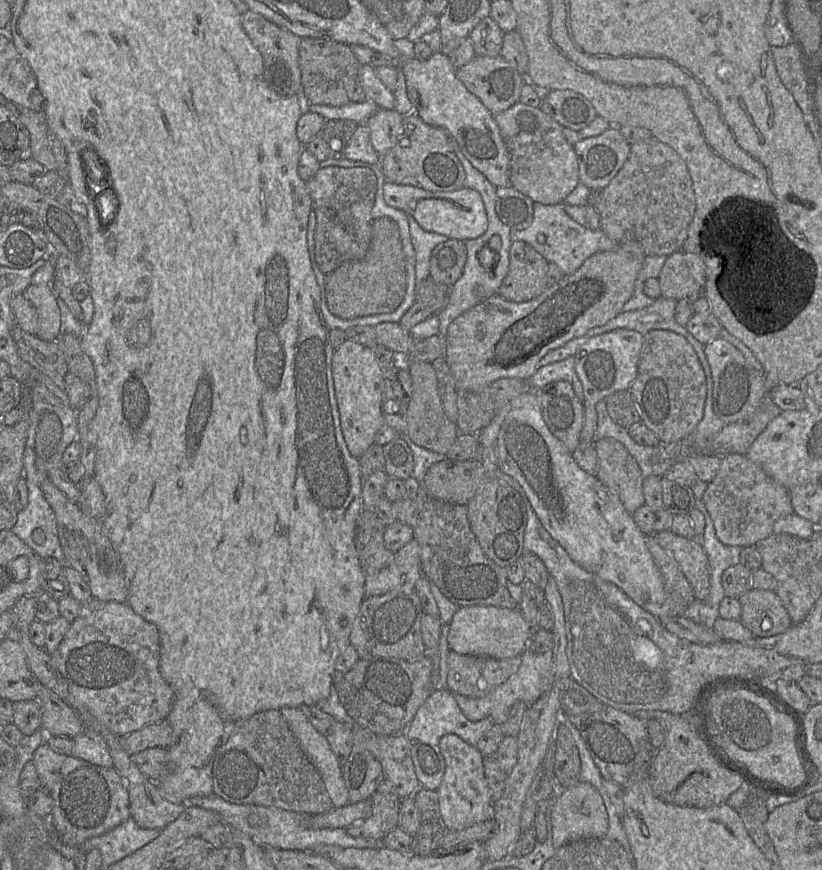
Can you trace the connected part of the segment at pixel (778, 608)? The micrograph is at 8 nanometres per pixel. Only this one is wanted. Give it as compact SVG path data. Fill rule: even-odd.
M752 588L738 599L742 610L740 622L755 637L771 637L783 633L793 624L774 591Z

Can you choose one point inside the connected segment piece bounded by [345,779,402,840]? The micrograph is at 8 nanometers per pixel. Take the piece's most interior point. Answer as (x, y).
(386, 802)

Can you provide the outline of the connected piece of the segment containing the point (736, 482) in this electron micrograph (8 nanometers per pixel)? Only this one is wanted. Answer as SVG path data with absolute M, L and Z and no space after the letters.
M728 454L722 457L720 469L708 484L702 499L712 518L717 538L728 546L755 546L774 533L773 528L777 520L794 513L790 490L774 482L759 465L742 454Z

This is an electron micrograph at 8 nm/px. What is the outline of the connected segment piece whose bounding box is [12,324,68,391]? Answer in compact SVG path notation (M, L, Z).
M17 324L12 331L12 337L19 356L65 391L68 365L59 344L56 341L45 341L37 335L29 334Z

